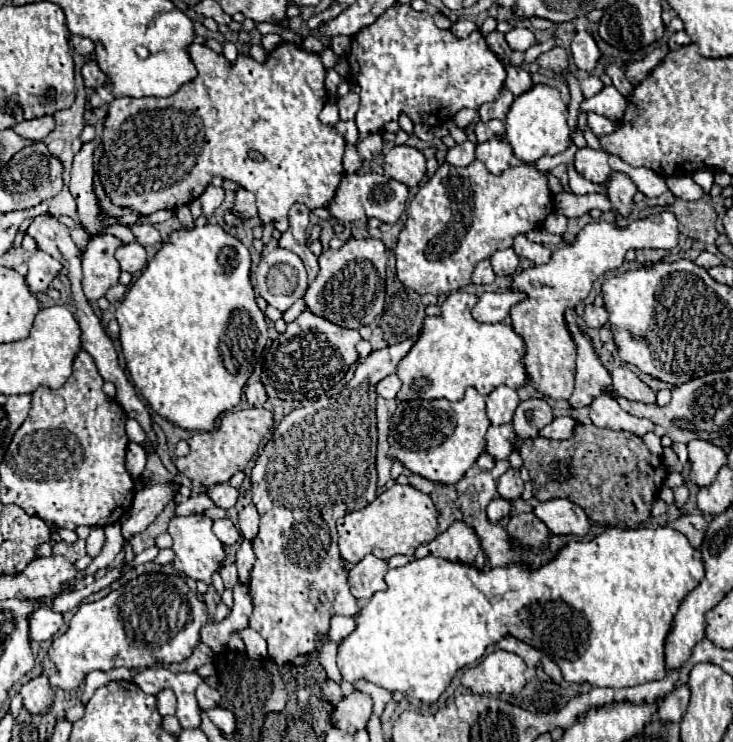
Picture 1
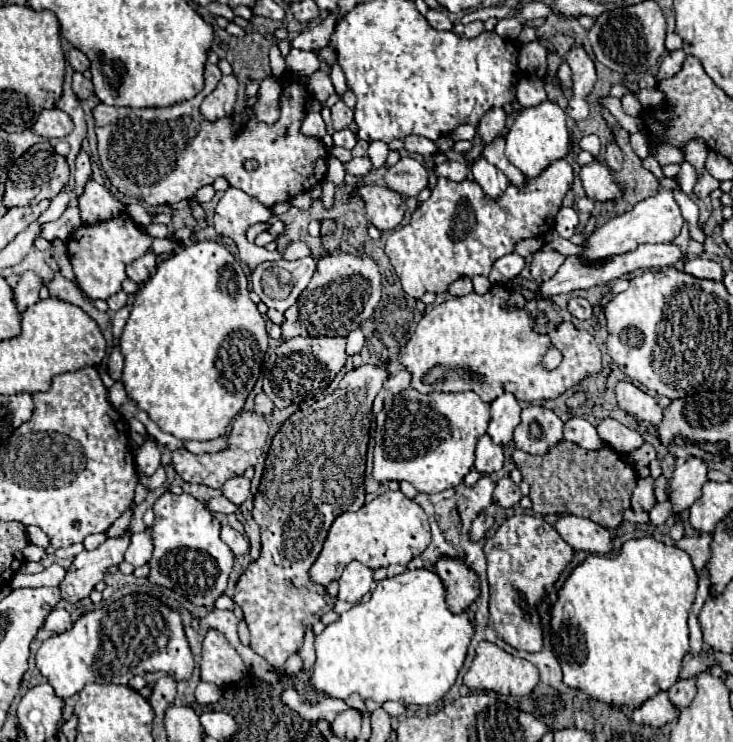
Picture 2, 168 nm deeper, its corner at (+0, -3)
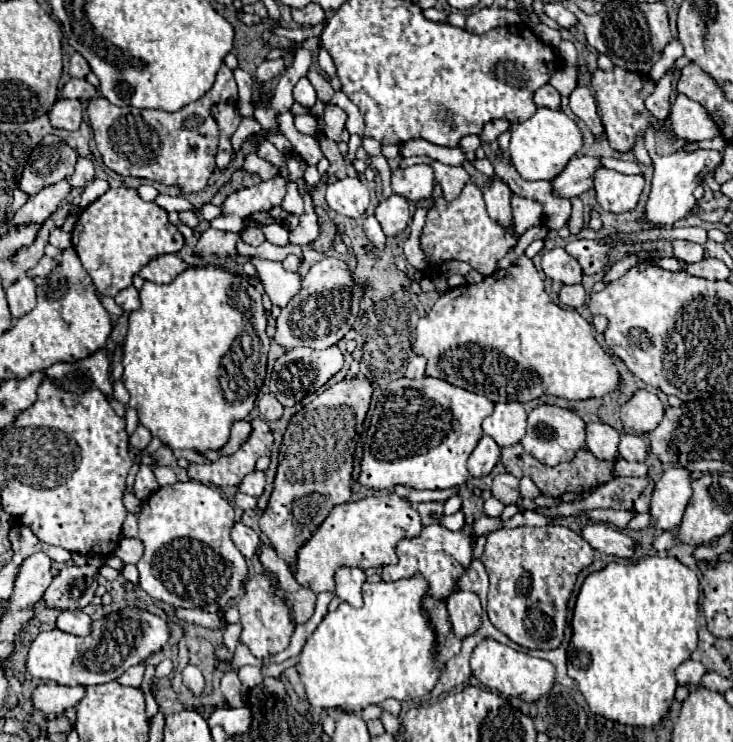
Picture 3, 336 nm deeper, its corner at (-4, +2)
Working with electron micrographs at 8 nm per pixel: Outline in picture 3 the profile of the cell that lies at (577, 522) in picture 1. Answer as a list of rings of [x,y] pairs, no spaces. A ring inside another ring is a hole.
[[[592,523],[592,525],[584,527],[582,537],[596,551],[602,551],[606,555],[616,555],[622,559],[632,559],[634,549],[636,549],[636,541],[632,537],[628,537],[624,531],[604,525],[604,523]]]

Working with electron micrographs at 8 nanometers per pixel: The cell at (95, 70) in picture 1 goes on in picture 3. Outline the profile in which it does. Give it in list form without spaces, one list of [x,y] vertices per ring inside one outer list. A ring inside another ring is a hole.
[[[70,79],[64,87],[62,87],[62,97],[68,99],[80,99],[80,101],[90,101],[98,95],[98,91],[86,81],[86,79]]]

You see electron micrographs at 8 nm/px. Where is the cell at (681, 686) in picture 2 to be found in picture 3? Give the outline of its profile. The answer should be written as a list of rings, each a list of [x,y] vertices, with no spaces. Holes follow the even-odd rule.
[[[688,659],[684,661],[678,669],[676,669],[676,677],[678,677],[678,685],[688,685],[688,683],[698,683],[702,679],[702,675],[706,673],[706,667],[700,661]]]

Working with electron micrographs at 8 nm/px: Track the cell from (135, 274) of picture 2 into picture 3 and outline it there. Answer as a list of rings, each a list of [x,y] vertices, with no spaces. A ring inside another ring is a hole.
[[[160,255],[156,259],[152,259],[152,263],[148,263],[142,271],[140,277],[152,283],[170,283],[174,281],[182,271],[186,271],[190,265],[184,263],[178,255]]]

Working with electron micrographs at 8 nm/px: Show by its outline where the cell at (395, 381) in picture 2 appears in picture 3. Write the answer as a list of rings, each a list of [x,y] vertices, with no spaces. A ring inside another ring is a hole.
[[[414,357],[408,367],[406,367],[406,377],[410,379],[422,379],[424,377],[424,369],[426,369],[426,359],[424,357]]]

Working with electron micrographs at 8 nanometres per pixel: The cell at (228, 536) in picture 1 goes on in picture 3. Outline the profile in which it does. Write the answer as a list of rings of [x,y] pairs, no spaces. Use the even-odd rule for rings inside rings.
[[[242,523],[234,525],[234,529],[232,529],[232,541],[234,541],[234,545],[240,549],[240,553],[246,559],[250,559],[258,551],[258,545],[260,545],[258,533],[252,531],[250,527],[242,525]]]

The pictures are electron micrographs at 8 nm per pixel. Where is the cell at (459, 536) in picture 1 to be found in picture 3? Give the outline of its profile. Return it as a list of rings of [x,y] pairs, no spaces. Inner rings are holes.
[[[454,591],[448,597],[448,613],[452,631],[458,639],[474,635],[482,625],[482,607],[478,595],[472,595],[468,591]]]

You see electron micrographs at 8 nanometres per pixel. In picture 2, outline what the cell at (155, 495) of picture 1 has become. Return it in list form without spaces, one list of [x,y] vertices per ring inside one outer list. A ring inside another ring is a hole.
[[[128,528],[122,536],[108,538],[96,550],[80,552],[72,566],[66,572],[66,578],[60,582],[60,590],[64,592],[64,600],[78,602],[86,598],[92,588],[104,578],[110,566],[118,566],[124,560],[124,552],[130,544],[132,530]]]

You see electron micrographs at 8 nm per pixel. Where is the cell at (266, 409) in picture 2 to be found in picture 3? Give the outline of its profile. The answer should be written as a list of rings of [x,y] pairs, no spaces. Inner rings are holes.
[[[272,393],[262,395],[258,399],[258,409],[266,421],[278,421],[282,417],[282,411],[284,411],[284,407],[278,403],[278,399]]]

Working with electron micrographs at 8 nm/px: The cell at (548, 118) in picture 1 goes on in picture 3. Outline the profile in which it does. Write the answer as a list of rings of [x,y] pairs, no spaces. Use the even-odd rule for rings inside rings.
[[[538,107],[538,111],[528,121],[512,125],[510,135],[510,161],[526,181],[552,181],[582,147],[582,131],[578,125],[562,111],[546,107]]]

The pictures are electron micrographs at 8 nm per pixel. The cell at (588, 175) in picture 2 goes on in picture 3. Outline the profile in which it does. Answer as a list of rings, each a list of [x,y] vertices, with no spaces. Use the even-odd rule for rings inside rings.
[[[600,169],[594,177],[596,199],[604,211],[626,213],[636,209],[644,189],[642,175],[622,175],[612,169]]]

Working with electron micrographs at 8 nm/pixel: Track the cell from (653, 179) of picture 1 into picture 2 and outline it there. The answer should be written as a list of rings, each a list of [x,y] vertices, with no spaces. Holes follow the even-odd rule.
[[[680,188],[674,190],[674,198],[677,201],[683,218],[689,225],[692,239],[703,243],[706,235],[698,229],[699,208],[689,195],[686,195]]]

